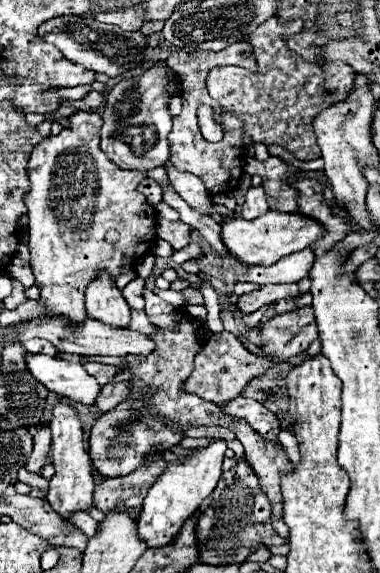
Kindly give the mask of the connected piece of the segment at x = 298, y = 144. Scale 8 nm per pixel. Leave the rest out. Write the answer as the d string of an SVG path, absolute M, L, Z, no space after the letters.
M273 16L247 36L247 40L253 44L259 72L253 74L237 66L217 66L207 76L209 96L227 112L233 112L245 122L245 134L249 134L255 142L263 142L265 146L275 142L297 158L305 156L307 152L317 152L317 142L313 140L315 134L311 132L313 118L323 108L345 98L355 78L355 72L349 64L329 62L325 68L321 68L291 52L285 44L285 38L299 30L301 20L279 24Z

